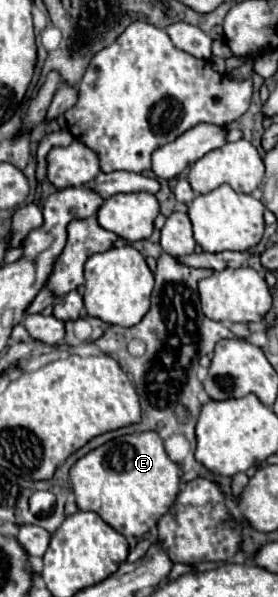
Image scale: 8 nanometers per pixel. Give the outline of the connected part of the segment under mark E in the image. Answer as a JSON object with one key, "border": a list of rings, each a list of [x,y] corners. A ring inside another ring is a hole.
{"border":[[[139,432],[115,438],[79,458],[69,478],[77,508],[97,512],[123,536],[145,536],[169,512],[179,492],[179,466],[167,456],[157,432]]]}

